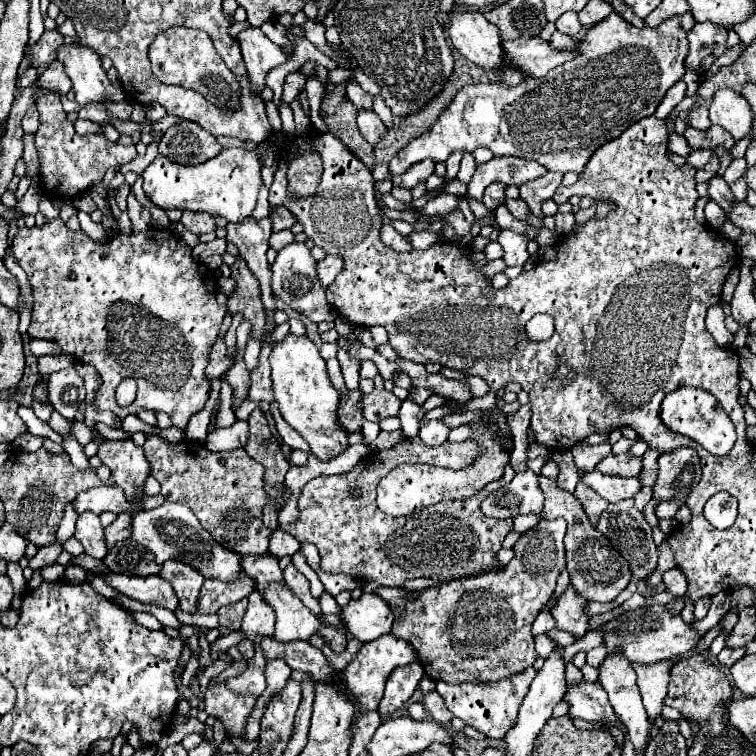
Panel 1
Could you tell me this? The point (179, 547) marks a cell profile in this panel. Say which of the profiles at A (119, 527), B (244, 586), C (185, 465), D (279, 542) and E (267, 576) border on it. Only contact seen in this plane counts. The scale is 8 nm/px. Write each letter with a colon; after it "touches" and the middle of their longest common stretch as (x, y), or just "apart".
A: touches (130, 525)
B: touches (224, 582)
C: touches (204, 526)
D: apart
E: touches (241, 564)

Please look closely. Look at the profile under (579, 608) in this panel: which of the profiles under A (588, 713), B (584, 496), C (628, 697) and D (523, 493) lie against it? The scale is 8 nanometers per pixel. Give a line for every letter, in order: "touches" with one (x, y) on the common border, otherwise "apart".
A: apart
B: apart
C: apart
D: apart

